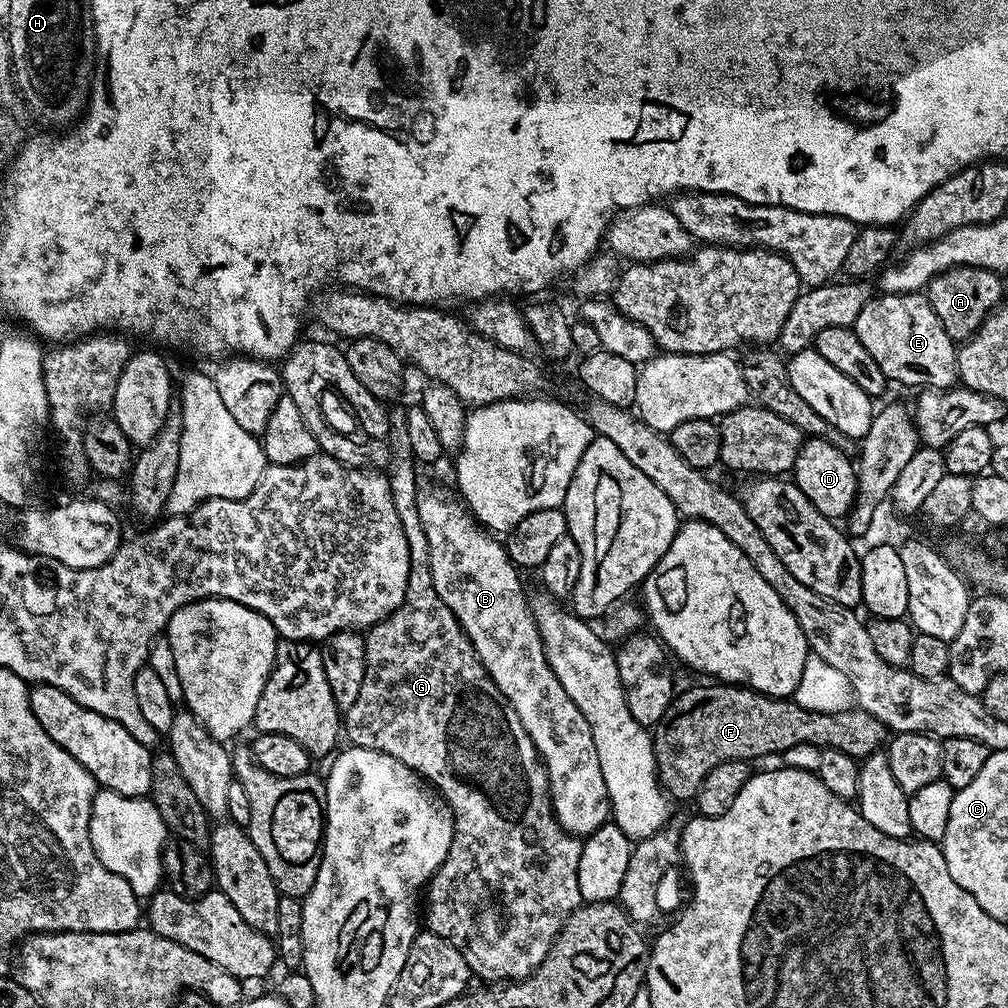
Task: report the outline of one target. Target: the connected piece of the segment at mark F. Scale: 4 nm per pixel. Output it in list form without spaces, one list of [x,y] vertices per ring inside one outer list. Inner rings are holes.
[[[704,682],[677,695],[664,712],[664,719],[655,725],[652,745],[656,755],[656,769],[660,784],[673,801],[691,801],[702,786],[706,774],[727,760],[756,762],[759,756],[772,756],[775,752],[788,752],[799,744],[817,744],[817,749],[833,748],[850,759],[863,762],[868,756],[881,751],[890,739],[890,730],[874,714],[858,706],[837,712],[806,710],[792,698],[767,696],[747,686],[723,682]]]

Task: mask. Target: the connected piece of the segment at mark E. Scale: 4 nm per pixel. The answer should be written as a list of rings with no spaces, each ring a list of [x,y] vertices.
[[[899,292],[897,296],[889,296],[887,294],[873,295],[866,306],[862,306],[862,314],[858,314],[854,325],[854,331],[858,334],[858,338],[862,342],[862,346],[866,346],[866,350],[870,350],[870,354],[878,362],[878,366],[882,366],[882,374],[886,374],[889,381],[900,384],[924,384],[920,386],[931,386],[936,390],[951,388],[957,383],[958,377],[956,374],[956,350],[957,345],[946,334],[946,330],[942,326],[942,322],[938,322],[938,318],[934,314],[934,310],[930,306],[927,295],[919,292]]]

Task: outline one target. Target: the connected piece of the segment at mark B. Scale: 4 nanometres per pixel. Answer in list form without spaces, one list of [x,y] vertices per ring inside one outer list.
[[[424,486],[421,487],[420,493],[418,494],[418,518],[422,518],[422,530],[426,530],[426,542],[428,543],[428,553],[430,554],[430,562],[428,565],[430,566],[430,574],[434,578],[434,590],[438,590],[438,598],[442,598],[442,602],[446,602],[446,606],[450,606],[454,618],[458,618],[462,630],[470,638],[477,658],[480,659],[482,666],[490,674],[494,686],[498,686],[498,690],[502,690],[502,694],[510,702],[510,706],[514,706],[514,710],[518,714],[518,718],[522,722],[526,734],[530,734],[530,738],[536,747],[536,753],[540,755],[540,759],[544,762],[544,769],[548,771],[548,789],[552,795],[552,809],[556,815],[556,821],[560,823],[571,836],[587,838],[591,832],[598,830],[604,824],[609,823],[610,820],[608,791],[606,790],[606,782],[602,778],[602,766],[598,766],[598,754],[594,750],[594,738],[590,730],[590,722],[586,722],[582,710],[578,710],[578,706],[574,706],[574,702],[570,702],[570,694],[566,694],[566,690],[562,690],[562,682],[558,682],[558,678],[546,658],[544,647],[538,634],[538,626],[532,617],[529,597],[527,595],[524,597],[524,588],[520,585],[519,578],[516,577],[516,575],[518,575],[518,569],[510,557],[508,557],[507,547],[505,547],[501,541],[499,544],[499,542],[496,541],[499,539],[497,539],[495,535],[485,531],[485,529],[469,515],[465,505],[461,503],[459,499],[456,500],[451,500],[440,488],[427,488],[427,486]]]

